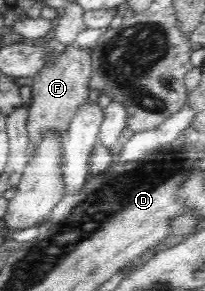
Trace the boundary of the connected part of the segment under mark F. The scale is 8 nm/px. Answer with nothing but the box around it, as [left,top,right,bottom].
[26,44,93,148]

